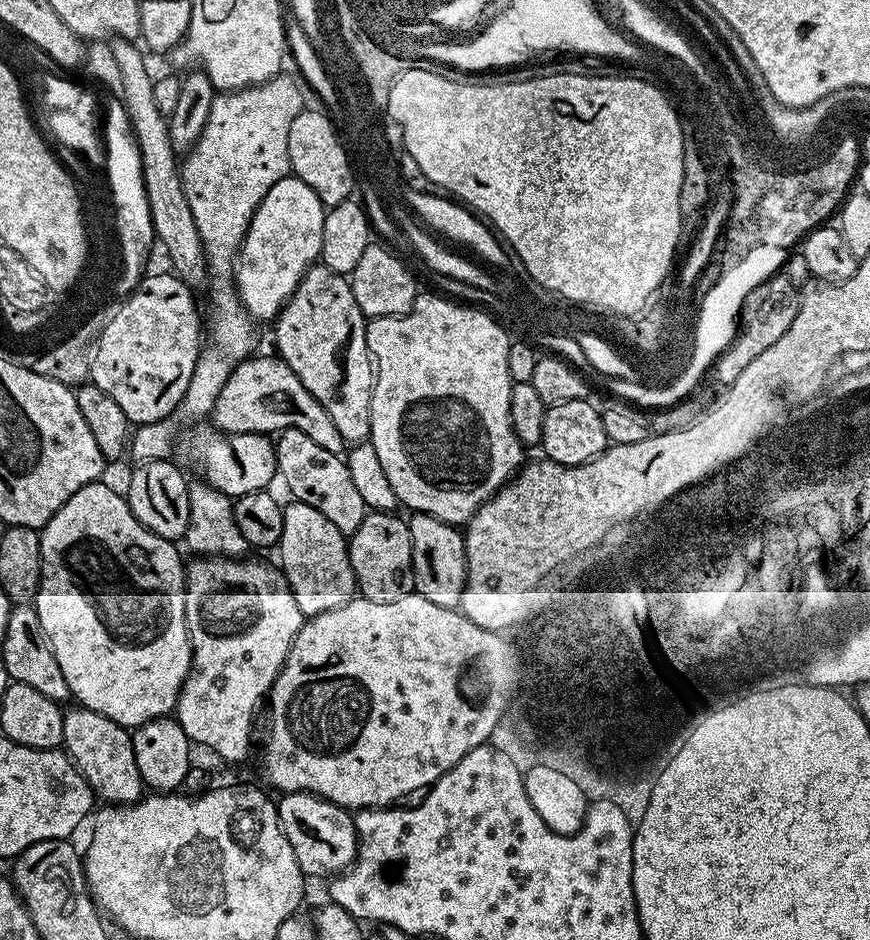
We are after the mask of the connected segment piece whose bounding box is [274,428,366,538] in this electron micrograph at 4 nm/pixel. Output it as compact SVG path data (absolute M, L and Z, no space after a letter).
M286 428L275 437L276 470L279 479L284 479L292 500L306 502L306 506L314 506L322 518L330 521L341 537L351 537L358 526L362 526L366 509L362 502L362 494L354 487L350 478L350 470L343 455L325 450L310 438L310 434L302 434L302 430Z

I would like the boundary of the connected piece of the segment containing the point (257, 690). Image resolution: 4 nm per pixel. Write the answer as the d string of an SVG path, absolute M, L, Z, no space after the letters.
M210 556L207 558L193 559L193 564L187 565L184 573L184 589L186 590L186 626L188 637L192 643L192 668L188 671L188 677L184 679L184 685L180 691L180 697L176 703L174 713L175 720L180 723L182 730L188 735L193 745L201 744L212 752L217 752L224 760L244 760L248 756L248 747L252 740L252 719L256 716L256 707L265 703L266 697L271 693L272 684L278 678L282 666L288 657L290 646L298 634L298 630L304 624L306 617L302 610L298 610L298 602L294 602L294 594L288 585L288 579L283 571L275 563L267 564L264 560L248 560L249 558L229 558L226 556Z

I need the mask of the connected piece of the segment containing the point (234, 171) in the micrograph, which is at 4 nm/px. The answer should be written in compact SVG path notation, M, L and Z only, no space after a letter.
M270 80L248 88L248 96L238 96L235 92L217 95L204 129L191 151L183 157L182 186L186 202L190 202L190 214L194 214L194 226L198 226L198 238L202 240L212 284L210 342L207 341L201 351L194 374L190 374L190 386L186 386L186 394L171 416L158 422L137 424L131 429L130 456L136 459L137 465L169 459L180 424L192 426L203 421L200 420L203 416L204 419L211 417L214 402L218 402L218 394L222 394L222 386L226 386L230 374L257 351L257 321L236 293L236 255L244 244L254 210L258 210L262 198L270 194L270 186L292 171L288 139L290 122L294 122L305 107L300 88L296 80L290 84L274 84Z

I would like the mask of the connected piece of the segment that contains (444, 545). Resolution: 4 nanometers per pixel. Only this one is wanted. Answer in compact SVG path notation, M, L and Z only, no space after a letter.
M412 512L407 521L412 547L414 591L438 606L459 609L468 577L463 531L457 525L442 522L425 512Z

